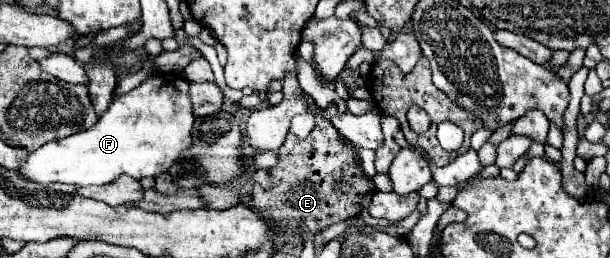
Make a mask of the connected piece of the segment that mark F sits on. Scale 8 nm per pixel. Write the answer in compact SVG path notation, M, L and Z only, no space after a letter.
M160 74L150 76L134 90L114 98L110 108L98 122L62 140L48 142L28 154L26 162L18 166L22 178L38 184L110 184L118 176L128 174L136 180L144 176L160 176L170 170L182 150L190 148L192 142L192 104L188 96L188 82L178 76L164 76L160 86Z

